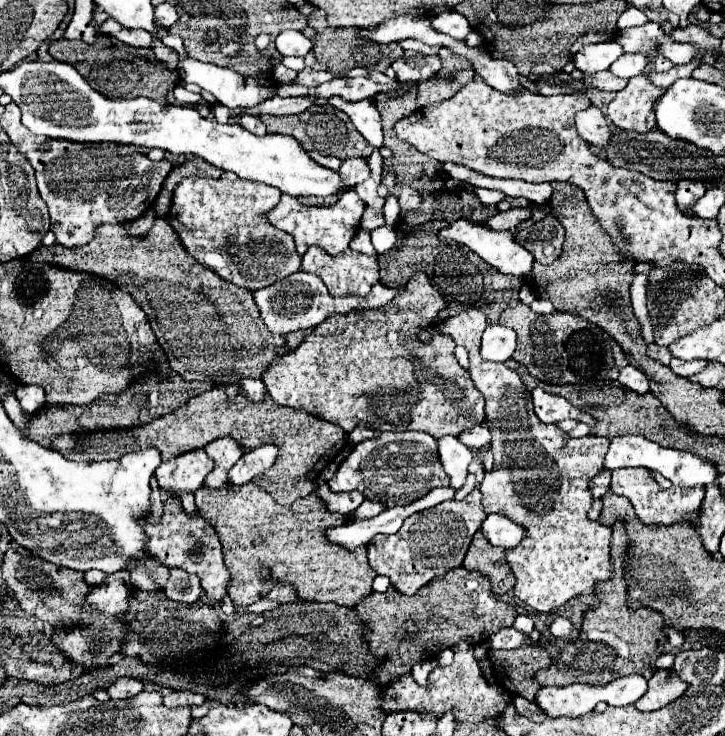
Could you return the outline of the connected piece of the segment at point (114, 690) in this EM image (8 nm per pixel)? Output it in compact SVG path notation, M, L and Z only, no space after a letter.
M125 677L125 679L117 679L113 681L109 687L107 687L107 693L111 699L129 699L137 693L143 691L143 681L141 679L131 679L131 677Z

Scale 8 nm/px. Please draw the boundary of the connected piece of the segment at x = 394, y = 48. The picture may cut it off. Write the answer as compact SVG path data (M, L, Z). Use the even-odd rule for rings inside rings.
M317 29L315 35L315 45L313 45L313 53L319 61L325 61L331 73L347 73L355 67L367 67L371 71L385 71L397 57L403 55L403 49L399 43L373 43L373 41L365 41L359 35L359 29Z

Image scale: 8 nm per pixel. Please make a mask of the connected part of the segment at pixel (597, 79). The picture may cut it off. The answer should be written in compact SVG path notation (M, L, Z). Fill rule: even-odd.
M601 71L597 75L593 75L591 79L591 87L601 89L601 91L619 91L621 87L625 87L627 79L619 79L615 75L611 75L609 71Z

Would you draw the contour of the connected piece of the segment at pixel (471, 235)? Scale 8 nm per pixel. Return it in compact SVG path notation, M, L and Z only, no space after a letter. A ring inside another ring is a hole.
M459 219L441 230L439 239L453 240L467 245L473 253L479 253L479 257L483 261L487 261L489 265L493 265L497 271L503 271L503 273L509 273L515 277L523 277L523 279L527 279L527 275L531 273L533 255L525 247L521 247L521 243L515 239L515 235L511 231L495 231L481 223L471 223L469 219Z

